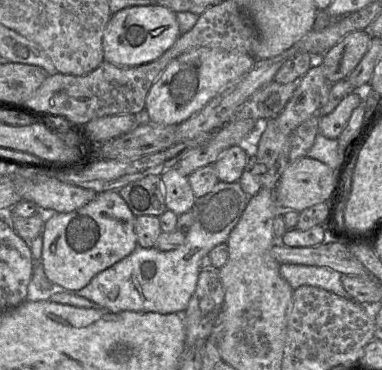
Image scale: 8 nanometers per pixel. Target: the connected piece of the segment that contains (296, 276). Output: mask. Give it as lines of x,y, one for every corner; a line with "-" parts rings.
280,264
280,275
293,290
303,285
310,285
325,289
345,299
351,299
342,284
343,274
327,266

